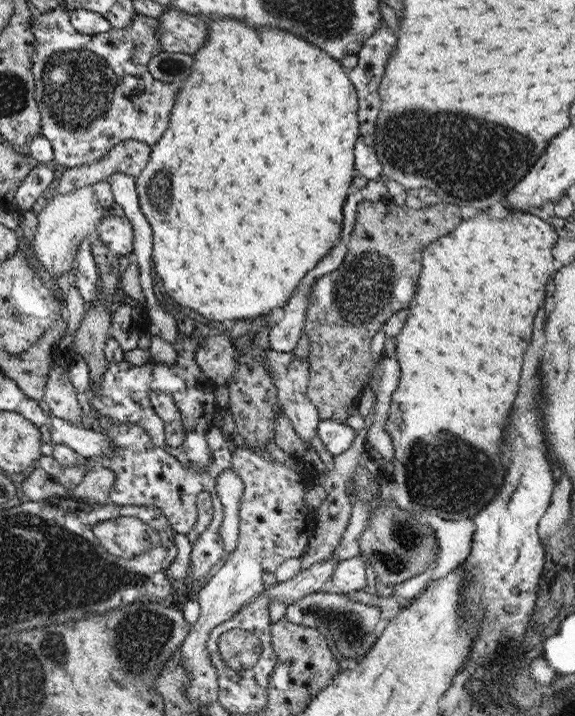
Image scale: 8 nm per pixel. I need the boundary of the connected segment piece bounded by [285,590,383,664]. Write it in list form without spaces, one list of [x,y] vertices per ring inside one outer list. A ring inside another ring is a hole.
[[[320,590],[289,604],[285,618],[290,622],[317,629],[326,626],[342,658],[353,664],[356,660],[362,659],[375,644],[376,624],[383,617],[378,607],[350,600],[347,593],[328,593]]]

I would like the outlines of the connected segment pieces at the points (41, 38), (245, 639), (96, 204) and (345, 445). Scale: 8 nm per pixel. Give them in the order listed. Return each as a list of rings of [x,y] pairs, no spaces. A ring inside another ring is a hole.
[[[59,6],[46,12],[40,14],[40,17],[34,21],[31,29],[33,30],[37,45],[32,55],[32,66],[31,71],[33,72],[33,78],[35,81],[35,92],[34,96],[37,100],[37,105],[40,107],[40,114],[42,116],[42,126],[40,126],[40,132],[44,138],[47,138],[52,147],[54,147],[54,160],[55,166],[59,166],[63,169],[74,168],[76,166],[82,166],[82,164],[92,164],[92,162],[98,162],[102,160],[116,144],[124,142],[124,140],[138,140],[138,142],[144,142],[148,146],[156,144],[164,131],[169,125],[169,116],[174,104],[174,99],[176,99],[176,93],[183,86],[182,83],[164,83],[160,80],[154,79],[152,74],[148,72],[148,61],[156,56],[162,48],[160,48],[160,40],[158,40],[158,34],[156,34],[156,29],[158,29],[159,21],[157,19],[152,19],[150,16],[145,16],[144,14],[137,14],[135,20],[131,24],[126,25],[122,28],[113,28],[108,32],[102,32],[100,34],[82,34],[78,32],[71,24],[71,19],[69,18],[70,11],[65,8],[65,6]],[[126,76],[135,76],[139,79],[139,85],[132,86],[132,90],[124,85],[124,78]]]
[[[233,628],[224,632],[218,640],[218,649],[222,661],[234,671],[254,667],[264,654],[258,636],[248,630],[242,630],[242,628]]]
[[[107,181],[82,186],[78,190],[72,190],[68,194],[58,194],[52,200],[48,200],[46,206],[37,214],[38,226],[34,233],[34,254],[40,265],[51,276],[64,274],[66,277],[68,272],[72,272],[82,239],[94,236],[98,224],[104,216],[109,215],[114,202],[114,194]]]
[[[320,419],[317,436],[324,445],[326,452],[334,458],[350,449],[356,437],[356,431],[348,427],[345,422]]]

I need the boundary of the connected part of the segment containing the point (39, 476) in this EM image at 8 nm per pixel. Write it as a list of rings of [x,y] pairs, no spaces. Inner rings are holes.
[[[37,468],[22,481],[22,490],[30,501],[40,501],[49,497],[56,499],[72,498],[72,491],[66,491],[60,482],[48,475],[43,469]]]

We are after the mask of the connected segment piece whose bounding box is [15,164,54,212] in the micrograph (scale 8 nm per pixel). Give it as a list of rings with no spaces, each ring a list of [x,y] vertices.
[[[41,164],[34,167],[26,176],[26,180],[16,190],[15,202],[18,203],[18,212],[24,212],[32,208],[54,180],[54,166]]]

